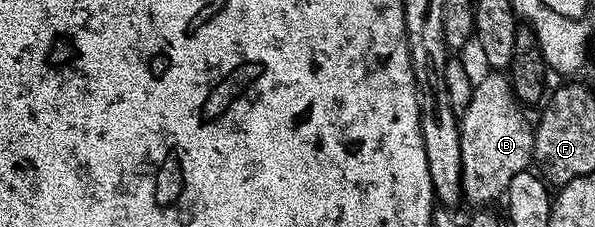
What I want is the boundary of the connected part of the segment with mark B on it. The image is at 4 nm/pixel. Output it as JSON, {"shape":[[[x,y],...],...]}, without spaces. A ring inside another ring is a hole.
{"shape":[[[487,71],[483,78],[474,82],[475,90],[471,102],[465,112],[461,114],[461,183],[463,184],[464,202],[468,201],[471,207],[487,207],[506,194],[509,183],[513,178],[528,172],[533,161],[535,151],[535,134],[532,122],[527,122],[524,106],[515,97],[511,90],[510,76],[499,71]]]}

